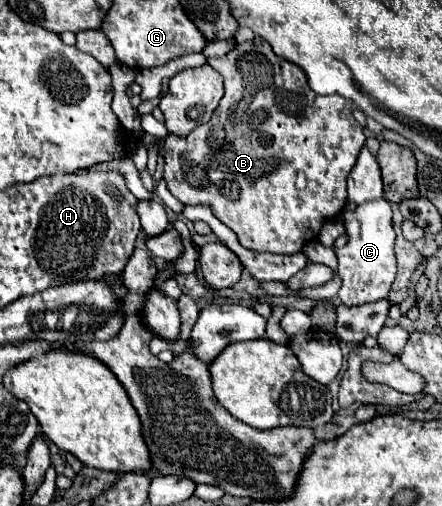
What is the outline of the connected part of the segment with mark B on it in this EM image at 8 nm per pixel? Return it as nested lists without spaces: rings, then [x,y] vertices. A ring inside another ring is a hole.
[[[261,37],[237,43],[225,57],[213,57],[209,65],[223,75],[225,95],[213,117],[193,129],[193,133],[183,139],[177,135],[165,137],[163,177],[167,187],[183,205],[211,207],[215,217],[237,233],[243,247],[293,255],[305,243],[317,239],[327,221],[335,221],[343,213],[347,205],[347,175],[365,145],[363,127],[351,115],[349,99],[315,95],[307,85],[305,73],[277,57]]]

